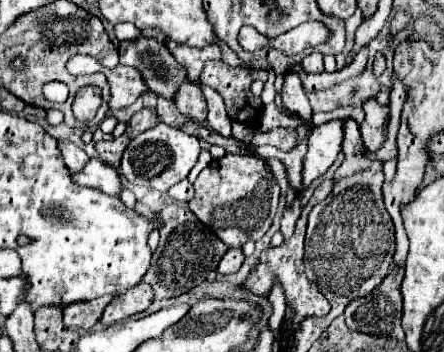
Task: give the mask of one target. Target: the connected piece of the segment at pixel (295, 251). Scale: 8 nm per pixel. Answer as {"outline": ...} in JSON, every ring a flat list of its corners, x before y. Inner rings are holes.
{"outline":[[324,180,312,194,312,198,308,200,308,204,302,208,302,214,300,218,296,220,296,232,294,236,284,242,280,248,266,248,260,256,260,262,256,266,256,270,246,278,246,288,252,290,254,294,260,294,260,296,268,296,270,294,270,288,272,288,272,280,278,278,280,284,284,286,284,294,288,298,288,302,292,304,294,312,296,312,296,318,294,318,294,328,298,328,298,322,304,318,304,316,324,316,330,312,330,304,328,300,324,298,324,294,316,288,316,284,312,284,306,274,304,274,304,264,302,264,302,258,304,258,304,234,306,234,306,222,308,222,308,212,312,210,312,206,316,206,320,200,324,200,328,194,332,192,332,182,330,180]]}

